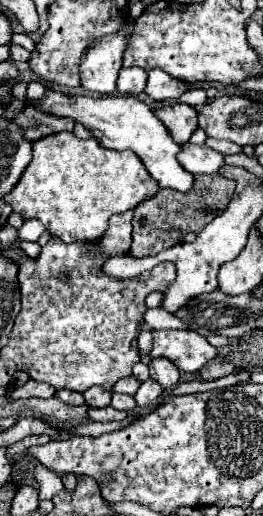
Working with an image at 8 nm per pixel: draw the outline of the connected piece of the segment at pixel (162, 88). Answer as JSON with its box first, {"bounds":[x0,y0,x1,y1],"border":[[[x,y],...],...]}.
{"bounds":[146,70,186,100],"border":[[[150,70],[148,72],[148,84],[146,94],[152,100],[178,100],[186,92],[186,84],[172,78],[170,74],[164,74],[164,70]]]}

